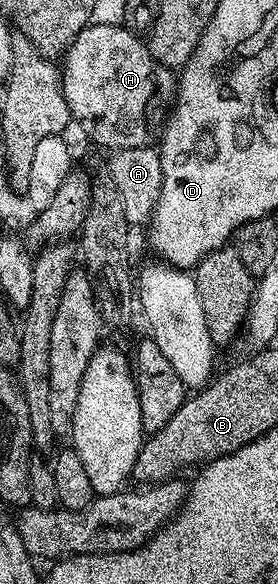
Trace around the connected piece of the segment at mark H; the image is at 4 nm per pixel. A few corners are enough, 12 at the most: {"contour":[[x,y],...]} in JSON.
{"contour":[[123,25],[62,55],[72,122],[108,152],[153,145],[177,75]]}

